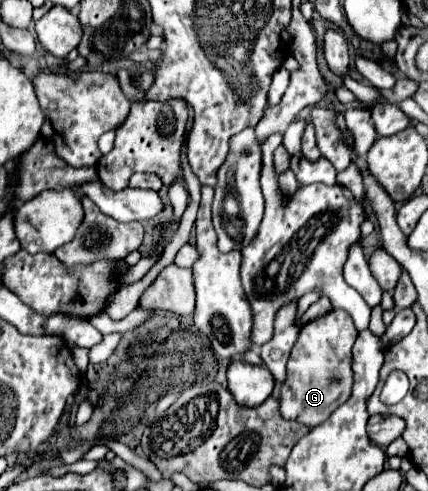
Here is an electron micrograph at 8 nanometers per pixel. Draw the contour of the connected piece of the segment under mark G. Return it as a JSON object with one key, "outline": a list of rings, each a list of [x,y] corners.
{"outline":[[[333,309],[301,327],[287,363],[287,381],[281,389],[281,415],[285,419],[297,419],[307,427],[315,427],[351,397],[351,347],[355,343],[355,335],[357,329],[351,315],[341,309]]]}

